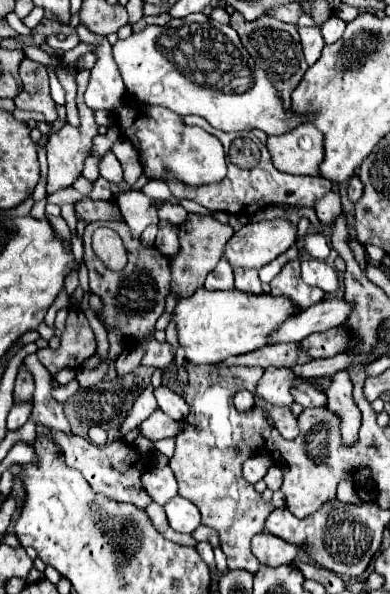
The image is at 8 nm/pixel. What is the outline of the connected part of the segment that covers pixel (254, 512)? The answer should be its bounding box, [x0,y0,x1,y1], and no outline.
[162,363,296,573]

